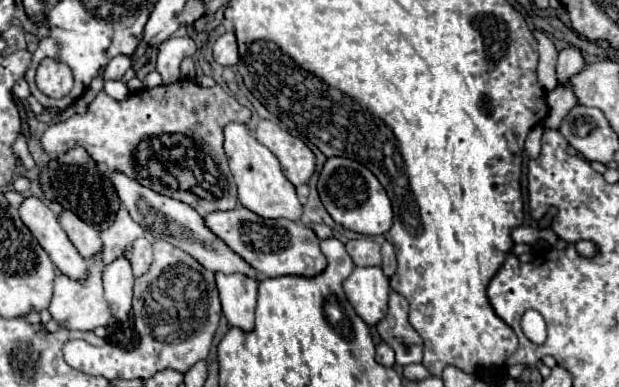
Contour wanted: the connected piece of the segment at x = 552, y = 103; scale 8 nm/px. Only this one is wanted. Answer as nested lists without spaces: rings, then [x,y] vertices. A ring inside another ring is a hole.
[[[555,88],[553,92],[547,94],[547,104],[549,104],[549,114],[543,124],[547,128],[559,128],[559,122],[563,120],[567,110],[571,110],[571,106],[575,106],[577,102],[575,102],[575,96],[571,94],[571,90]]]

